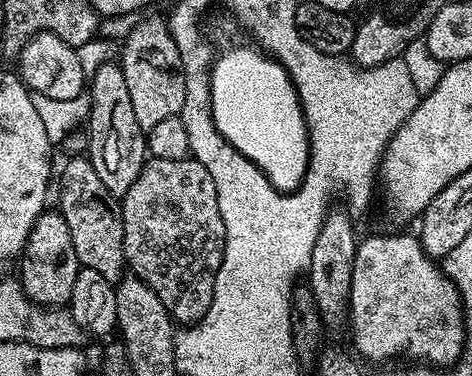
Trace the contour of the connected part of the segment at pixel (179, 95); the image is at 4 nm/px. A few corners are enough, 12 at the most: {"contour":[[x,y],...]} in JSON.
{"contour":[[165,18],[142,19],[120,66],[143,129],[181,116],[180,49]]}

